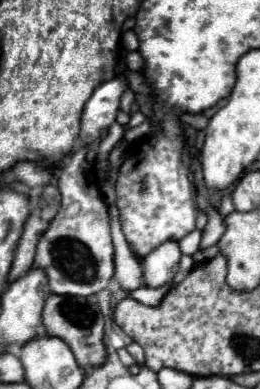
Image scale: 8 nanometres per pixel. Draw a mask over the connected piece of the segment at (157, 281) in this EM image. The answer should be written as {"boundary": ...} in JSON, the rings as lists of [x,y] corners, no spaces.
{"boundary":[[[167,241],[161,247],[153,249],[141,263],[145,287],[157,289],[169,285],[179,269],[179,259],[181,259],[181,249],[177,241]]]}

